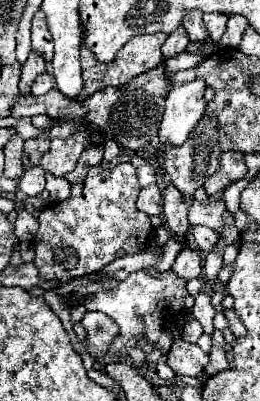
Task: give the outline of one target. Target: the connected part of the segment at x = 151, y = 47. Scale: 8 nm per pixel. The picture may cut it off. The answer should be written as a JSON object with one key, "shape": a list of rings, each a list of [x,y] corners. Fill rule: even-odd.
{"shape":[[[153,33],[153,35],[141,35],[137,39],[131,39],[119,53],[117,53],[117,59],[113,59],[113,63],[101,63],[93,57],[93,53],[85,47],[84,44],[81,44],[81,65],[83,65],[83,91],[77,95],[77,101],[85,101],[87,97],[91,97],[93,93],[113,85],[121,85],[121,83],[129,83],[133,77],[145,73],[145,71],[151,71],[155,69],[161,61],[163,61],[163,55],[161,55],[161,45],[165,43],[167,35],[165,33]]]}

